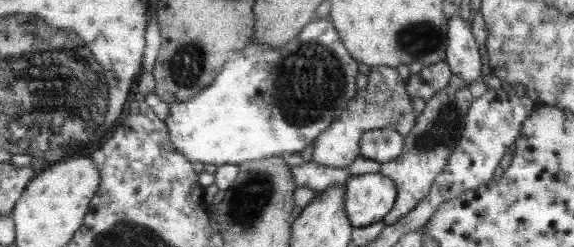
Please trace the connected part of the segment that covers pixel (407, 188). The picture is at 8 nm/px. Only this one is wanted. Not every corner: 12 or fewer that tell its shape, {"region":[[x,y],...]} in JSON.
{"region":[[451,82],[426,102],[405,149],[382,172],[396,182],[387,226],[430,194],[475,101]]}

